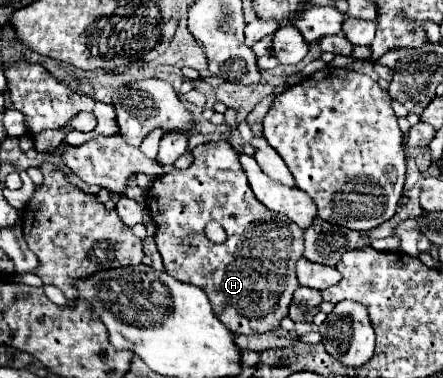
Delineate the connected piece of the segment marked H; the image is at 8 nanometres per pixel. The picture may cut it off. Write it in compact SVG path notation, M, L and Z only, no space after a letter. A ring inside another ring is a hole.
M207 142L193 148L193 164L187 170L173 170L153 180L147 192L147 206L157 222L155 244L167 274L179 282L199 286L209 296L215 316L233 334L261 334L279 328L279 322L287 316L291 296L299 288L295 264L303 256L303 230L285 216L277 218L275 212L255 200L239 164L239 154L229 142ZM209 220L217 220L225 228L227 240L223 244L213 244L205 238L203 228Z

